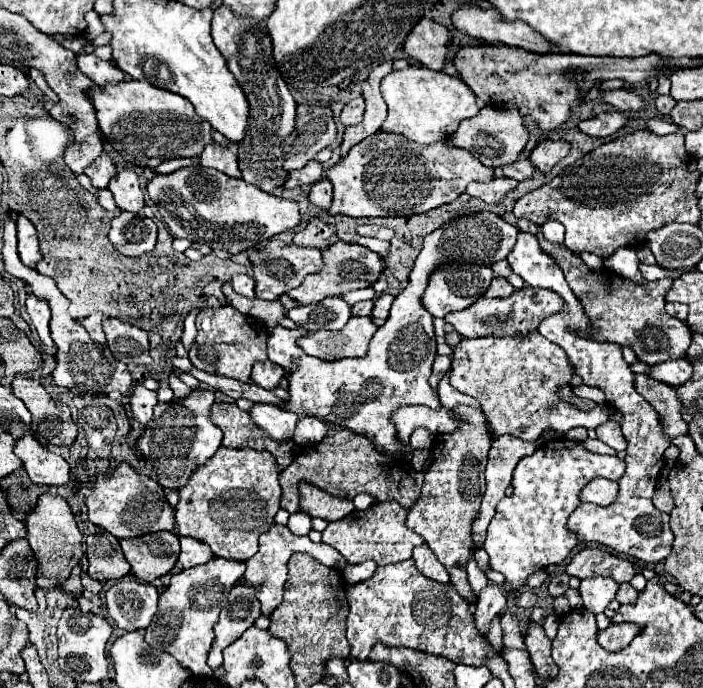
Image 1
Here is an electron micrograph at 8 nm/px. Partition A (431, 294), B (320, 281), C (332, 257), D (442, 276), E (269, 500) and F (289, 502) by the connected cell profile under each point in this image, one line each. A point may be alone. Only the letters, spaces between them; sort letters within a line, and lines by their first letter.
A D
B C
E
F

